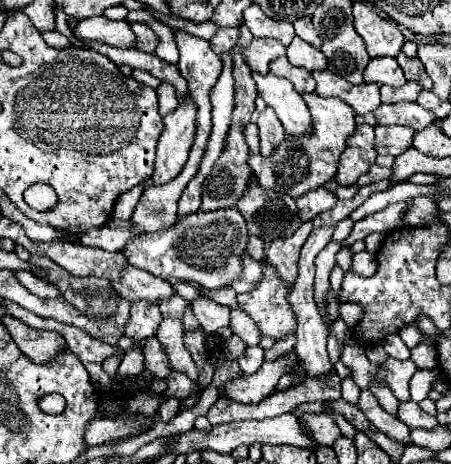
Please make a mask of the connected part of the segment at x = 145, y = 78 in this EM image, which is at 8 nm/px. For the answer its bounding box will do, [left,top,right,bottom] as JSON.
[131,70,161,88]

